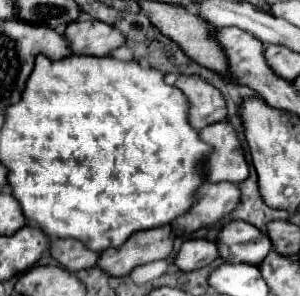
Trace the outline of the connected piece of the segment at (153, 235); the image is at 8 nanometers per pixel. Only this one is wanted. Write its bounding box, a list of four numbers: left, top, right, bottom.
[98,226,172,276]

